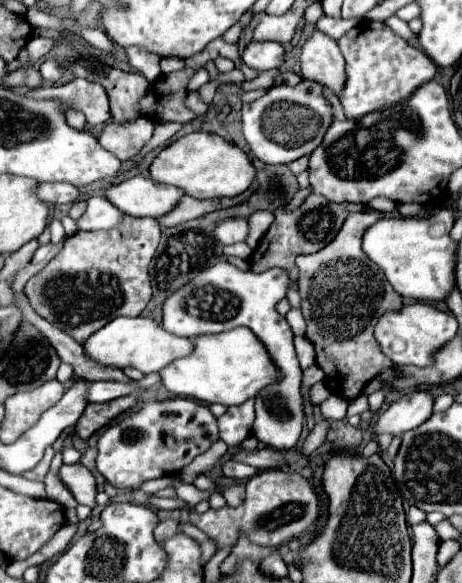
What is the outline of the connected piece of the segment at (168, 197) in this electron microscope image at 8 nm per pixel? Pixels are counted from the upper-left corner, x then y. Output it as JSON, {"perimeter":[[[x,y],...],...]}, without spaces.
{"perimeter":[[[131,177],[103,191],[107,201],[117,205],[123,213],[131,217],[161,217],[169,213],[183,191],[171,185],[161,185],[145,177]]]}

